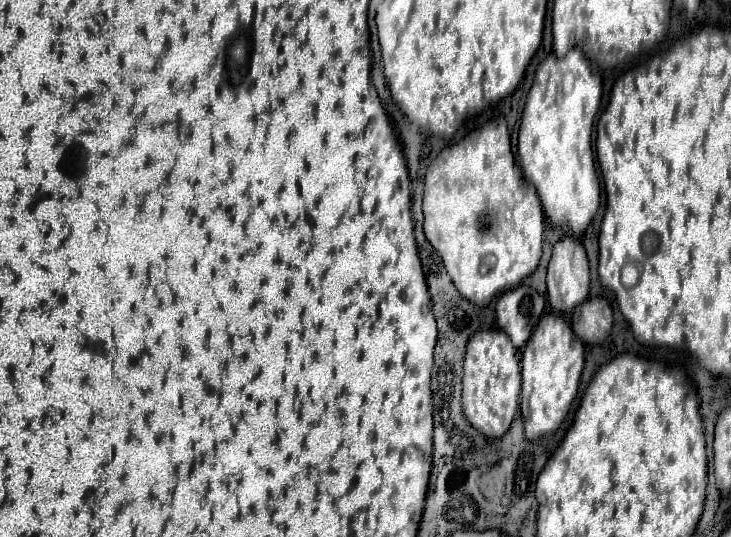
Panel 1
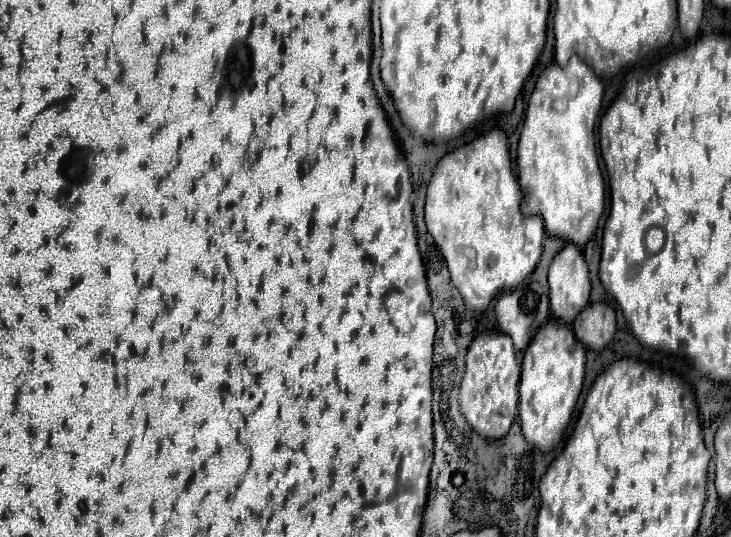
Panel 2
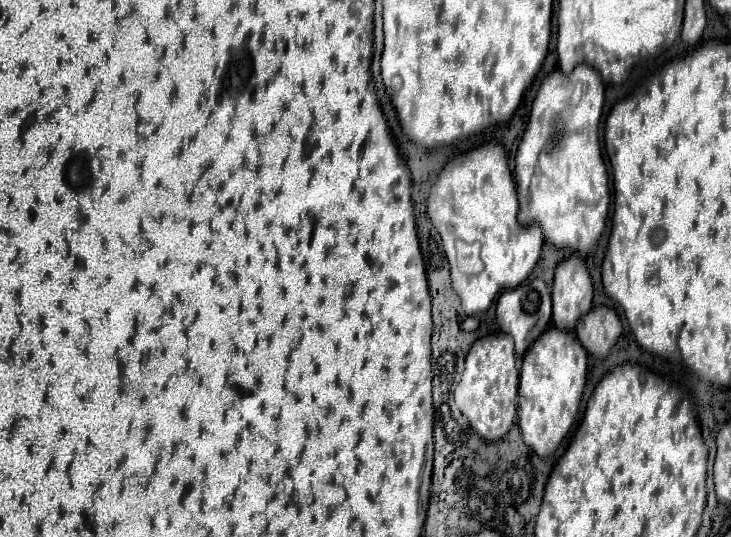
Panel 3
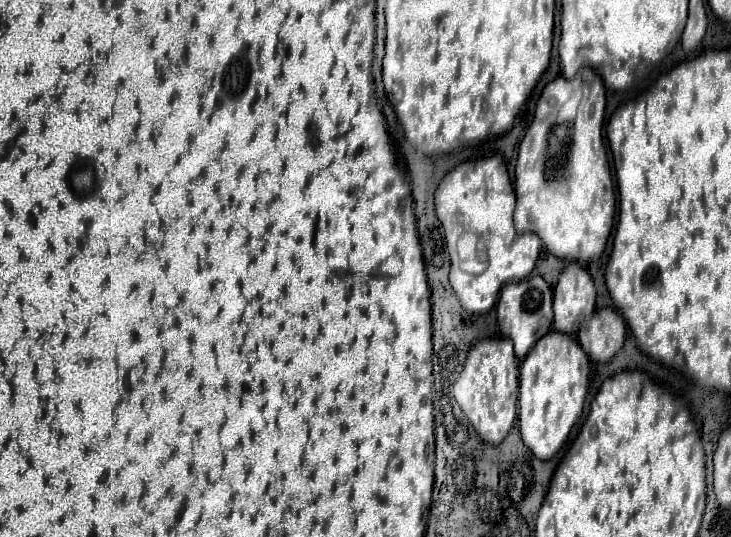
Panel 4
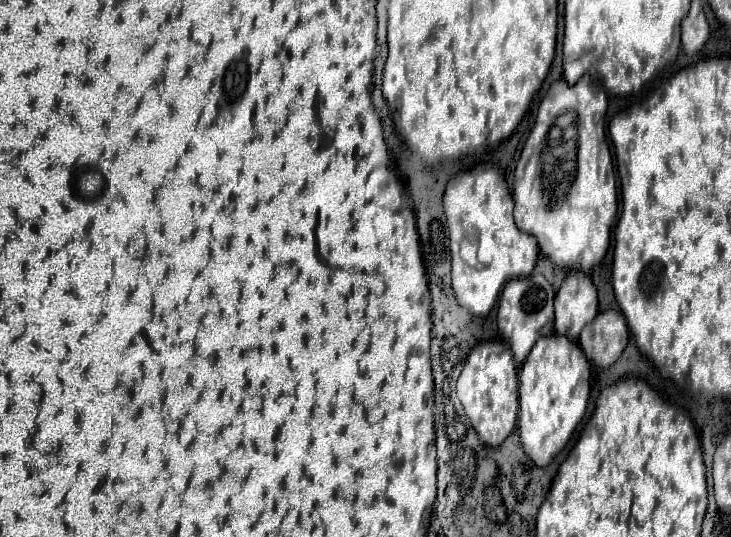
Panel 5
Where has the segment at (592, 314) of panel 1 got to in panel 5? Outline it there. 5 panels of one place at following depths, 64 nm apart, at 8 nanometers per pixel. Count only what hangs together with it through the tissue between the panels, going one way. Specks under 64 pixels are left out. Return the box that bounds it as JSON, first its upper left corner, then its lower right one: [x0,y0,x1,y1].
[580,310,628,366]

